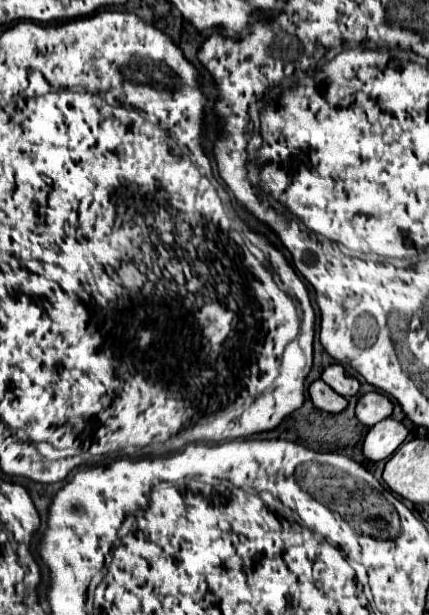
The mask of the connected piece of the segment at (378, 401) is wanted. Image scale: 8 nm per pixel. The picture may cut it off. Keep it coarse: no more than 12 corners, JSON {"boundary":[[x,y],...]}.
{"boundary":[[380,392],[358,400],[356,418],[374,426],[390,418],[394,404]]}

